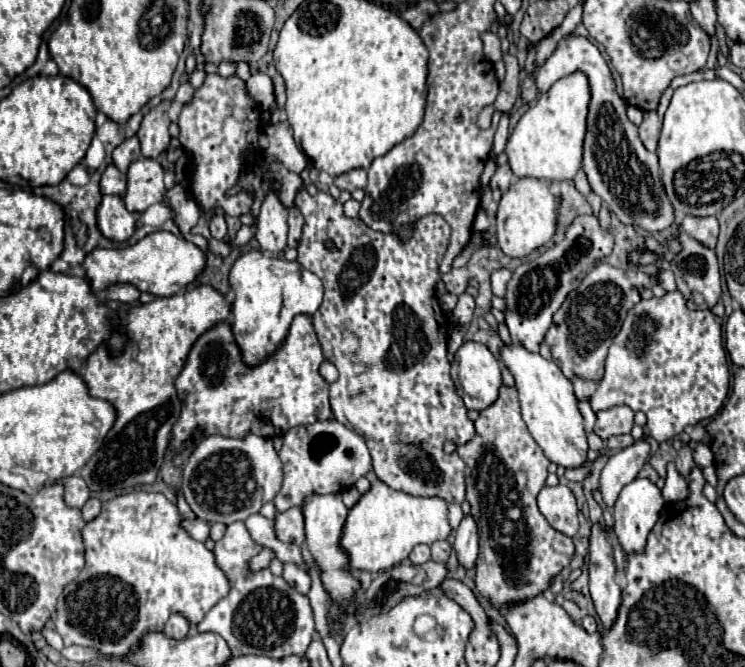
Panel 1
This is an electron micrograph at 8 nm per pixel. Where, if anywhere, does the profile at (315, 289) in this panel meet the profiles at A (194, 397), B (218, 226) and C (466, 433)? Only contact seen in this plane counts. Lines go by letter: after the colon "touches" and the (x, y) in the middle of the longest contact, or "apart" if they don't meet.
A: touches (268, 354)
B: apart
C: touches (319, 278)

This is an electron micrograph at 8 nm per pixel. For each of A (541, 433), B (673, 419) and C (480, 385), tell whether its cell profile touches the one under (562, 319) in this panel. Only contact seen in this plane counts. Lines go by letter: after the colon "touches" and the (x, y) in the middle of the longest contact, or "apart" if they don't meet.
A: touches (561, 369)
B: touches (614, 338)
C: apart

